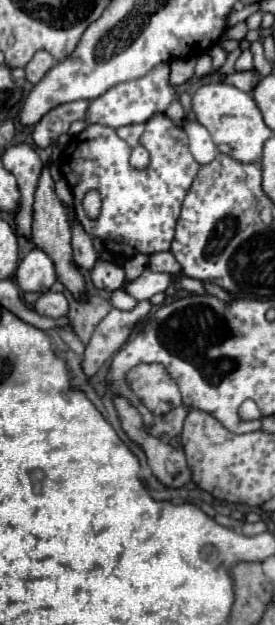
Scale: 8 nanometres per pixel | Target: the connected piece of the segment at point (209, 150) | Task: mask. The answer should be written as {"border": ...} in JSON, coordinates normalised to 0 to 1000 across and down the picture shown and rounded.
{"border":[[[676,194],[669,210],[691,226],[691,245],[727,264],[764,261],[793,248],[793,238],[785,238],[764,213],[720,194]]]}

